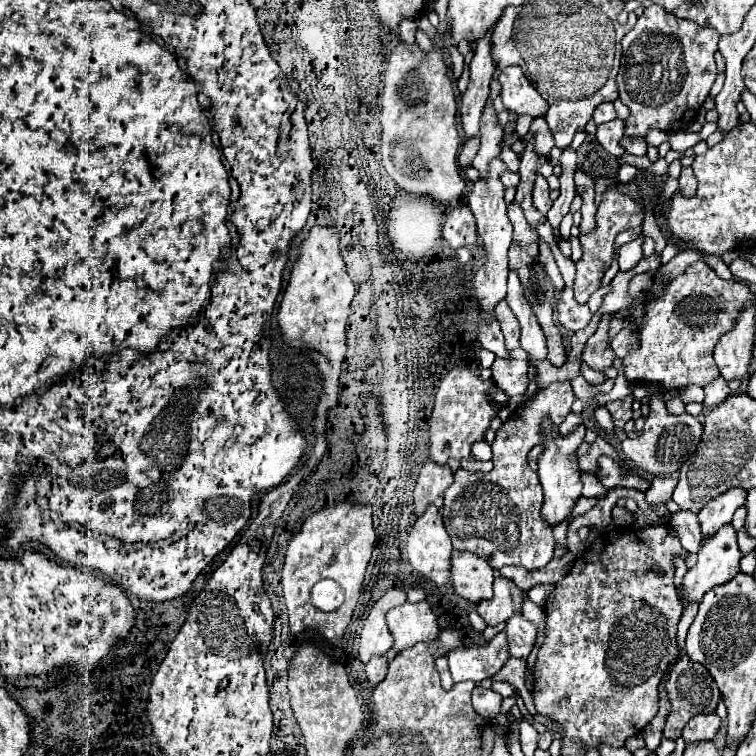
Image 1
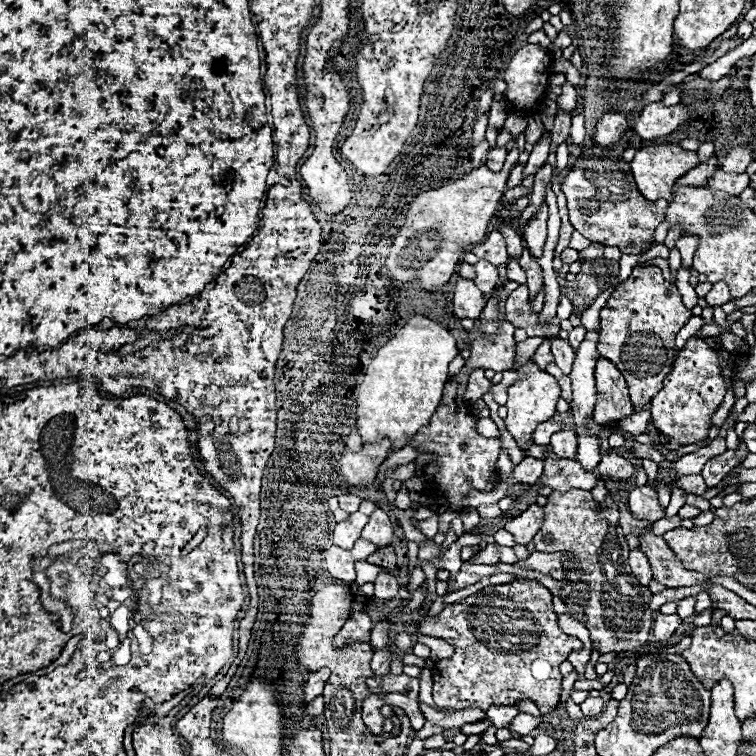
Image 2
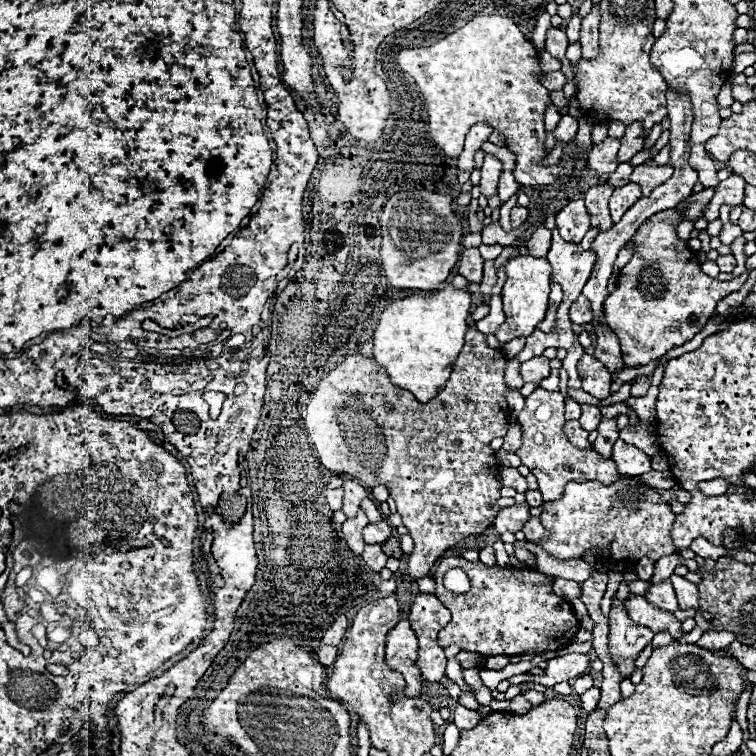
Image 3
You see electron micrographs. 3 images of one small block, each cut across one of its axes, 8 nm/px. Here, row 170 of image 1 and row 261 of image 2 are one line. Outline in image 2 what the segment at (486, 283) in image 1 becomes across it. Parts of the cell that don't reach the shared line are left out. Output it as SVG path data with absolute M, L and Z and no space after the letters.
M490 232L488 238L484 242L480 242L478 246L472 248L472 252L478 256L478 258L484 258L488 262L492 262L494 266L502 264L508 260L508 252L506 252L506 242L502 238L500 232Z

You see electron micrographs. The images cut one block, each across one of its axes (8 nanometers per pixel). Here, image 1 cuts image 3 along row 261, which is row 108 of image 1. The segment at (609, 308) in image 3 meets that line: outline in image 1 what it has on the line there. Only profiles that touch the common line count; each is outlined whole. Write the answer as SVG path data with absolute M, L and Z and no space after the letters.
M658 4L648 6L622 40L622 62L616 82L620 100L630 108L626 136L646 136L648 128L664 132L682 128L686 114L696 112L704 104L716 80L716 52L718 32L714 28L676 18Z

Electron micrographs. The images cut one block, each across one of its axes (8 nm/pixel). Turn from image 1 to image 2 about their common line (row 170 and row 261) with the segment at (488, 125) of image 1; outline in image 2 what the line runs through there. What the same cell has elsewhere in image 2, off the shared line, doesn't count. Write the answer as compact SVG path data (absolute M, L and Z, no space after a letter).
M480 260L476 264L476 286L484 292L484 294L490 294L494 284L498 282L498 270L494 264L486 262L486 260Z

